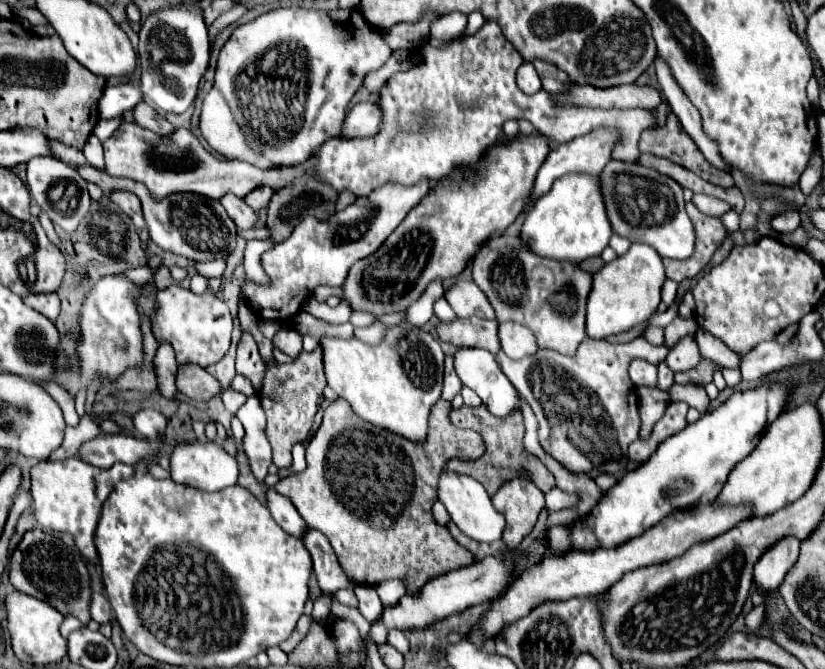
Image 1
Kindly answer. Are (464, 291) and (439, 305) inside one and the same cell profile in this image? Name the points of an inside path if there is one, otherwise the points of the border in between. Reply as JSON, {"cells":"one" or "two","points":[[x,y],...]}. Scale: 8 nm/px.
{"cells":"two","points":[[444,297],[448,301],[448,304],[450,304],[450,306],[452,307],[452,310],[454,310],[454,312],[456,313],[457,317]]}

